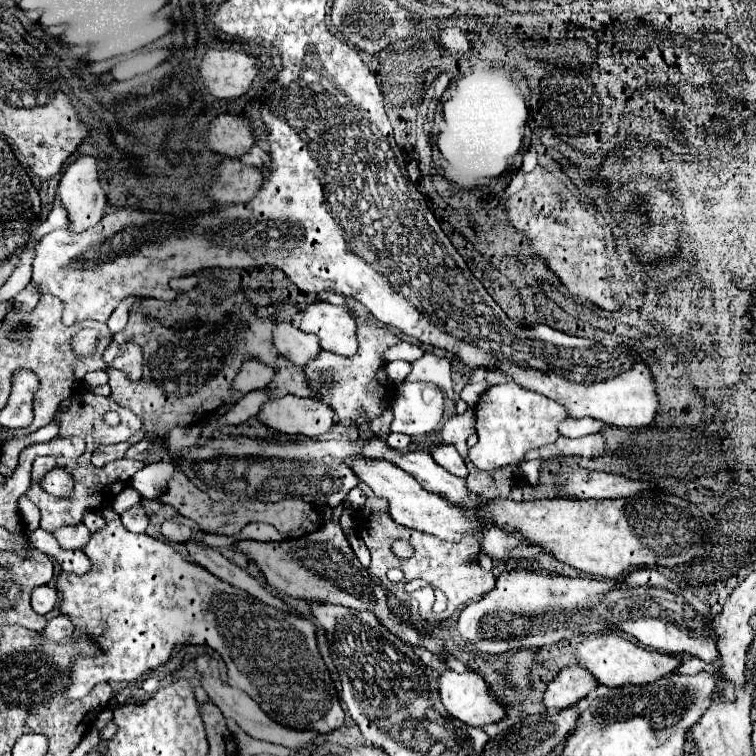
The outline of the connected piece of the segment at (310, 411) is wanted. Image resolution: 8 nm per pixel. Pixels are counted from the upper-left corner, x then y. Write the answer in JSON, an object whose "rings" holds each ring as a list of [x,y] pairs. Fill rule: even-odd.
{"rings":[[[285,395],[265,403],[259,411],[259,419],[283,433],[319,437],[331,431],[335,425],[335,411],[321,403],[321,399],[301,399]]]}

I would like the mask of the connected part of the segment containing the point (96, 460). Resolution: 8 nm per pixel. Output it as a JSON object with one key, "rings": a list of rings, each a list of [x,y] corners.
{"rings":[[[129,439],[129,441],[121,443],[121,445],[101,445],[101,447],[97,447],[97,449],[93,451],[93,457],[91,457],[93,465],[103,467],[103,465],[115,461],[115,459],[121,459],[121,457],[125,455],[125,451],[129,449],[131,443],[133,443],[133,439]]]}

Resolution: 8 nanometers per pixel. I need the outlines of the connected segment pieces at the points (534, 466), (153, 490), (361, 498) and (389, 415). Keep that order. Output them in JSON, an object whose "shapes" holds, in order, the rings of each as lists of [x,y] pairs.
{"shapes":[[[[534,459],[520,466],[521,472],[527,479],[526,481],[531,485],[536,485],[538,482],[538,470],[541,463],[541,459]]],[[[159,461],[145,465],[133,479],[131,485],[147,499],[157,499],[167,491],[167,483],[175,473],[175,465],[171,461]]],[[[358,487],[353,488],[346,497],[347,506],[353,510],[361,509],[365,500],[365,493]]],[[[387,405],[386,410],[373,421],[370,422],[370,430],[375,435],[381,435],[381,437],[387,437],[391,433],[390,424],[393,421],[393,411],[391,406]]]]}

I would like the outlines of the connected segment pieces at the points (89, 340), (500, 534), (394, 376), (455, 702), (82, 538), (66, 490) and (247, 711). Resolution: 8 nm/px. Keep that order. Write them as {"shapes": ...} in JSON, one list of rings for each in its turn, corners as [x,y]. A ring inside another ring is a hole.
{"shapes":[[[[81,329],[81,331],[77,333],[77,337],[73,339],[73,349],[75,349],[77,355],[93,353],[95,341],[97,341],[97,333],[95,333],[93,329]]],[[[487,525],[481,531],[481,543],[483,543],[481,553],[489,555],[491,559],[507,559],[507,551],[505,549],[515,549],[515,547],[525,547],[527,545],[521,535],[505,533],[495,525],[493,527]]],[[[393,361],[393,363],[387,363],[385,369],[387,369],[387,375],[389,375],[389,381],[397,385],[397,383],[401,383],[401,381],[407,377],[407,373],[409,373],[409,369],[411,369],[411,363]]],[[[445,671],[441,677],[439,677],[439,695],[441,695],[441,703],[445,705],[445,709],[457,717],[459,721],[471,725],[471,727],[483,727],[487,723],[497,723],[505,717],[505,705],[491,693],[487,681],[473,673],[473,671],[467,671],[467,673],[455,673],[455,671]]],[[[83,523],[67,525],[53,533],[53,537],[59,541],[61,549],[83,549],[85,543],[89,541],[89,535],[91,535],[91,531]]],[[[55,467],[51,469],[41,481],[39,485],[43,487],[45,493],[53,495],[53,497],[59,497],[59,499],[69,499],[71,493],[73,493],[73,477],[71,473],[65,469],[65,467]]],[[[199,655],[195,659],[195,669],[201,677],[201,687],[207,691],[209,699],[221,709],[221,713],[227,717],[227,719],[233,719],[249,737],[253,739],[261,739],[261,741],[267,741],[267,743],[275,743],[275,745],[283,745],[287,749],[293,749],[293,751],[301,751],[301,749],[315,749],[315,739],[319,737],[317,733],[311,733],[311,731],[293,731],[289,727],[281,727],[277,725],[267,713],[263,713],[263,709],[249,697],[245,695],[241,689],[235,689],[227,683],[221,681],[221,675],[219,675],[219,667],[217,667],[217,661],[209,655]]]]}

